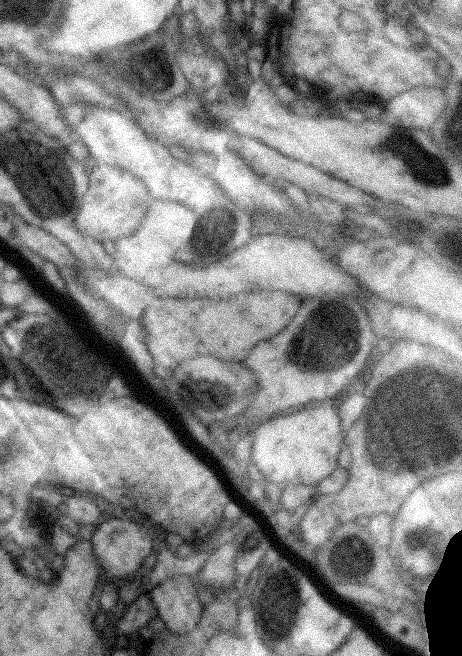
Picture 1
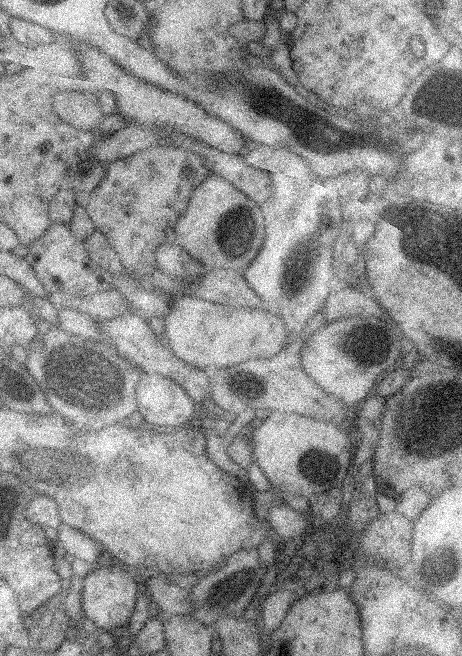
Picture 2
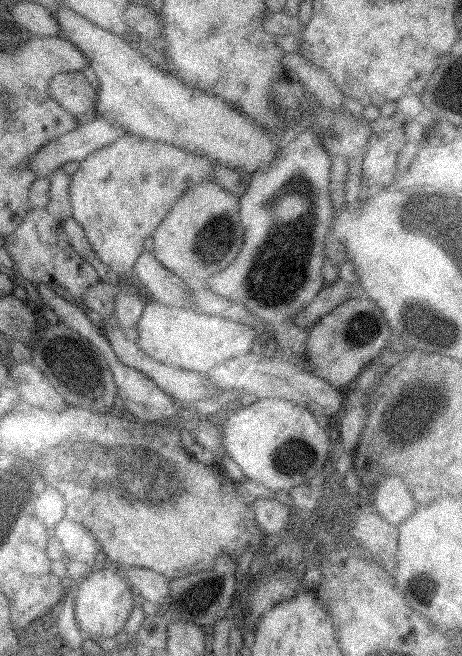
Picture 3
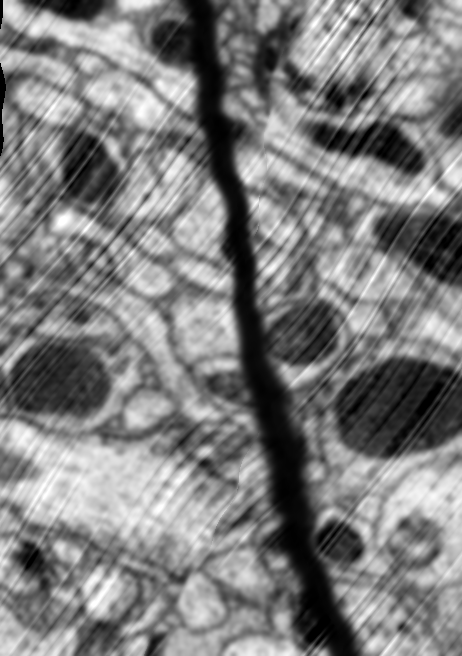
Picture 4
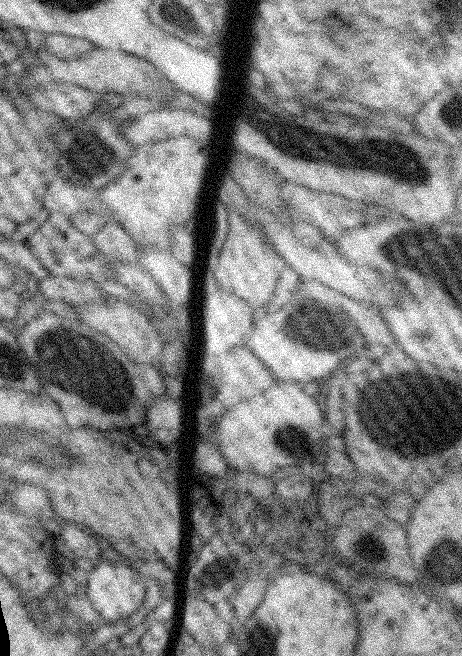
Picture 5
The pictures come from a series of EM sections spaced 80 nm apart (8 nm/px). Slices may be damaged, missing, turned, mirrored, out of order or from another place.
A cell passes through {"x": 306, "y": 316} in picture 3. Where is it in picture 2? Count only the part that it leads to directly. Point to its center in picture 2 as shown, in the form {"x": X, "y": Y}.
{"x": 347, "y": 302}

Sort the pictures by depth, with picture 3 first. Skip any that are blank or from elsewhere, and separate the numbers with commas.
3, 2, 5, 4, 1

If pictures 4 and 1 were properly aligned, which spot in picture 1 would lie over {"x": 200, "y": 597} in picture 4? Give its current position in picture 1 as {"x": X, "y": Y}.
{"x": 184, "y": 601}

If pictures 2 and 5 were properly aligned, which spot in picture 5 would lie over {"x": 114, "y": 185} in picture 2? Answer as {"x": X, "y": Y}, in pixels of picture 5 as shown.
{"x": 132, "y": 173}

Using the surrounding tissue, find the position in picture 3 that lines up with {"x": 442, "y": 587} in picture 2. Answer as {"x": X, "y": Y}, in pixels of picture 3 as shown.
{"x": 431, "y": 604}

